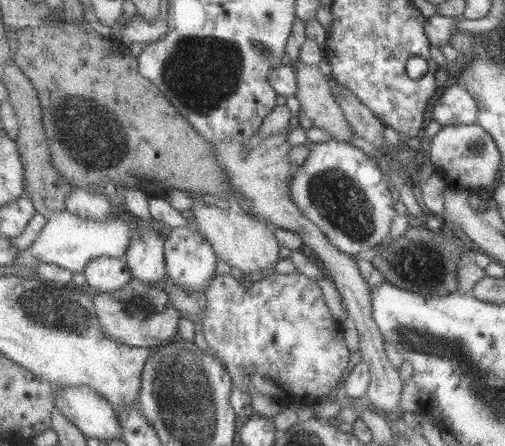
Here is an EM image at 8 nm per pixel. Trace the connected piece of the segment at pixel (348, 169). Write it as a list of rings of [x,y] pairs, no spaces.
[[[333,139],[320,143],[307,141],[305,144],[310,147],[310,154],[290,179],[292,200],[323,230],[339,251],[359,256],[367,254],[388,237],[394,219],[398,216],[395,209],[396,200],[391,195],[387,181],[389,176],[382,160],[377,161],[371,156],[368,157],[359,147],[354,147],[350,143]]]

